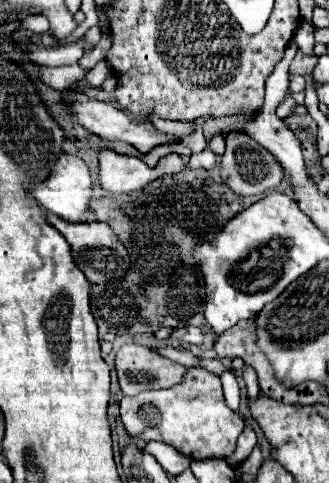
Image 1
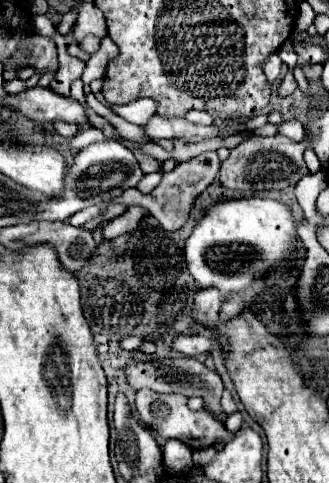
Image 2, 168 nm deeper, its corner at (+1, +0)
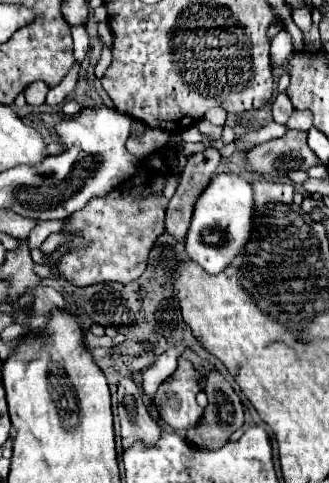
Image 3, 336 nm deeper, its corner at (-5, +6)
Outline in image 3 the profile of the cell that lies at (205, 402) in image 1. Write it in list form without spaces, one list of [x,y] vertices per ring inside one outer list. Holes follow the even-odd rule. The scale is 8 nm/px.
[[[178,358],[182,360],[172,374],[172,382],[164,382],[158,390],[156,404],[160,408],[160,416],[164,424],[168,424],[174,430],[188,430],[196,426],[202,418],[202,408],[196,404],[196,394],[200,392],[198,380],[202,374],[186,362],[188,358]]]

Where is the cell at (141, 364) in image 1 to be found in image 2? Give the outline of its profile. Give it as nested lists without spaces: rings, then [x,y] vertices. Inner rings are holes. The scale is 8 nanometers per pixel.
[[[164,358],[164,360],[146,360],[146,362],[130,360],[126,366],[126,380],[134,390],[150,388],[156,392],[180,392],[184,396],[204,396],[206,400],[204,410],[208,410],[212,416],[224,422],[224,412],[220,408],[220,396],[224,388],[222,380],[216,372],[208,370],[204,364],[200,364],[194,358]]]

